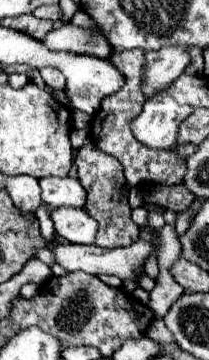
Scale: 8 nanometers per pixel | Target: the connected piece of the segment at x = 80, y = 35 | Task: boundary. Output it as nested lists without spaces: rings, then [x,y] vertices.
[[[73,23],[49,31],[43,43],[55,51],[75,51],[75,53],[95,55],[101,59],[107,59],[111,55],[107,37],[101,31],[89,31]]]

